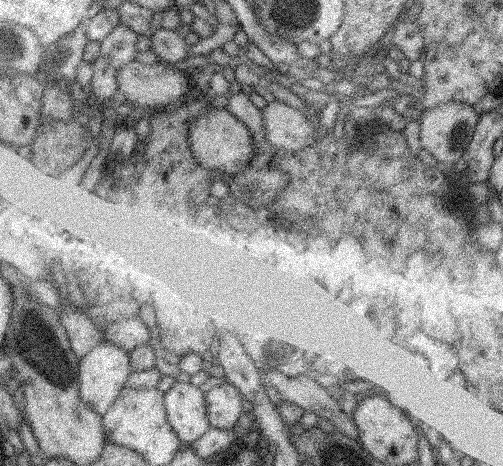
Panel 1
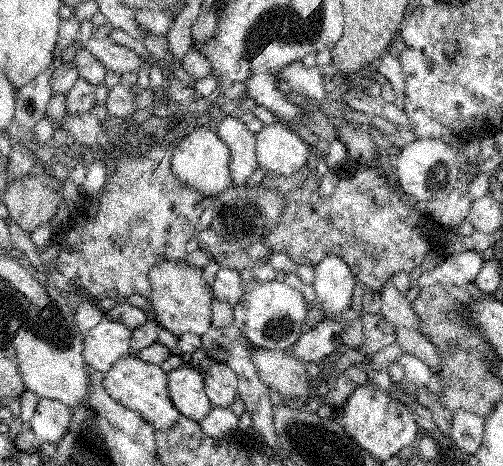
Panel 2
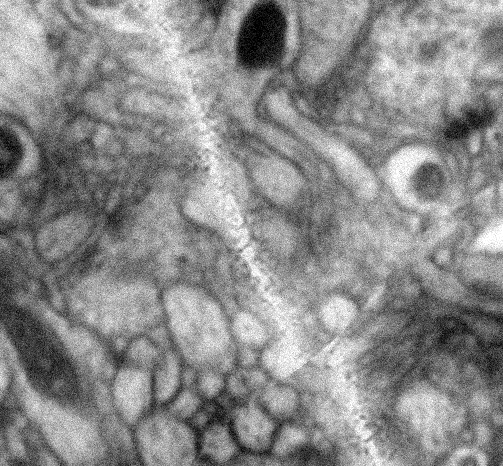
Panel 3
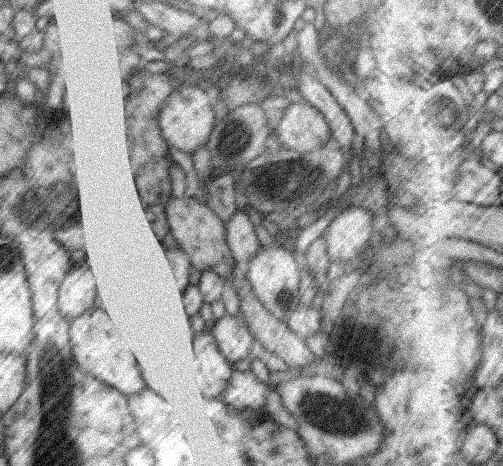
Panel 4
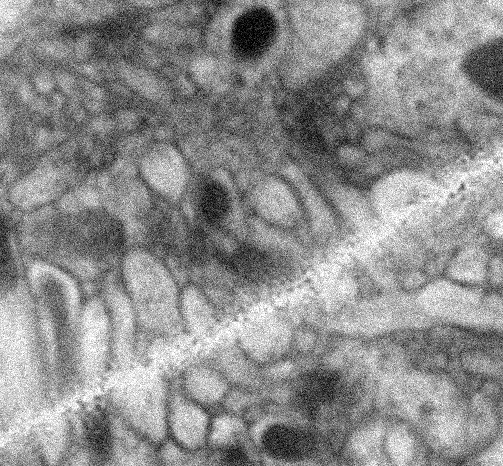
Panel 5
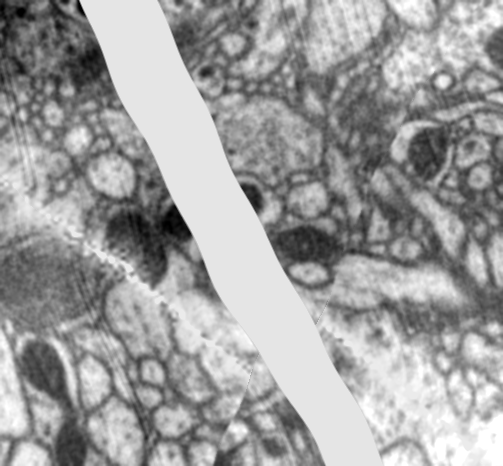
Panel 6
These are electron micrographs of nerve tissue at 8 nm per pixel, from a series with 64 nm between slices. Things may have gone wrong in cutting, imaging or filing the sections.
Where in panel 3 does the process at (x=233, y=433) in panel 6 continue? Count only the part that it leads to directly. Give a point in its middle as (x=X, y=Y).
(x=291, y=438)

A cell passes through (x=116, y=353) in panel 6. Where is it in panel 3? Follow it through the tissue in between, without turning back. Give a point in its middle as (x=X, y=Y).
(x=167, y=382)

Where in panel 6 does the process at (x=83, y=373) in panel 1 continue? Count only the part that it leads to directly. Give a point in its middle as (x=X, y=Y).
(x=96, y=383)

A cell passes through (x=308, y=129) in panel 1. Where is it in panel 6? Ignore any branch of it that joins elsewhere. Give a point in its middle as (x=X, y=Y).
(x=307, y=200)

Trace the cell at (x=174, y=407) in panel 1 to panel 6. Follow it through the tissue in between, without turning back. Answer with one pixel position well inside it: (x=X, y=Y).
(x=169, y=465)

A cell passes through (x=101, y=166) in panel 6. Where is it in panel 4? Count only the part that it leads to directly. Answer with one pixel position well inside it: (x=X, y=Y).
(x=184, y=117)

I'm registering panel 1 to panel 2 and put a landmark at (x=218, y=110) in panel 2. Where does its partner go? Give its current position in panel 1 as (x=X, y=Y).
(x=230, y=86)

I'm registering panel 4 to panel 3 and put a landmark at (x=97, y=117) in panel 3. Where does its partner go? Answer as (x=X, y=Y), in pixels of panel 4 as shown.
(x=27, y=8)

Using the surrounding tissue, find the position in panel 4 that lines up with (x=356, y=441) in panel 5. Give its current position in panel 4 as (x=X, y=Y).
(x=384, y=410)

